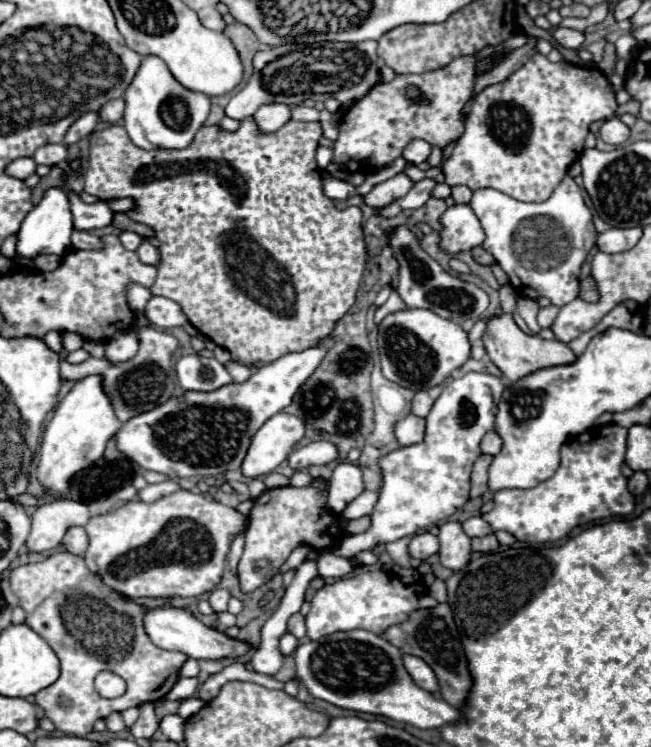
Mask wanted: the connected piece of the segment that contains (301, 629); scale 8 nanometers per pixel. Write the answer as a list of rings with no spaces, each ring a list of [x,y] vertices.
[[[294,613],[294,615],[288,619],[288,631],[294,633],[298,639],[306,635],[306,625],[304,625],[304,615],[302,615],[302,613]]]

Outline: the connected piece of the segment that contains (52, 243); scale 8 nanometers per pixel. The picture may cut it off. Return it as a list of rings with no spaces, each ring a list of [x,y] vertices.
[[[52,187],[44,193],[42,201],[26,215],[26,219],[20,225],[20,231],[16,233],[16,255],[14,255],[14,267],[22,269],[32,269],[32,259],[44,253],[54,253],[58,257],[64,257],[70,249],[70,233],[72,233],[72,213],[70,213],[70,203],[68,197],[62,189]]]

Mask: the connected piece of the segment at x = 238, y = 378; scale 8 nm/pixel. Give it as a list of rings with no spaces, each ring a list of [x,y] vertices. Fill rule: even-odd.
[[[230,361],[230,363],[226,365],[226,369],[230,371],[230,375],[234,377],[236,383],[244,383],[244,381],[252,375],[252,369],[250,369],[250,367],[240,365],[240,363],[236,363],[236,361]]]

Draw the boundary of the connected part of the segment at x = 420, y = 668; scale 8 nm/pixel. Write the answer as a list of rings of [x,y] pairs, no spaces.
[[[404,655],[404,667],[412,675],[416,685],[420,685],[422,689],[426,689],[430,693],[438,691],[438,679],[426,661],[422,661],[420,657],[414,657],[414,655]]]

